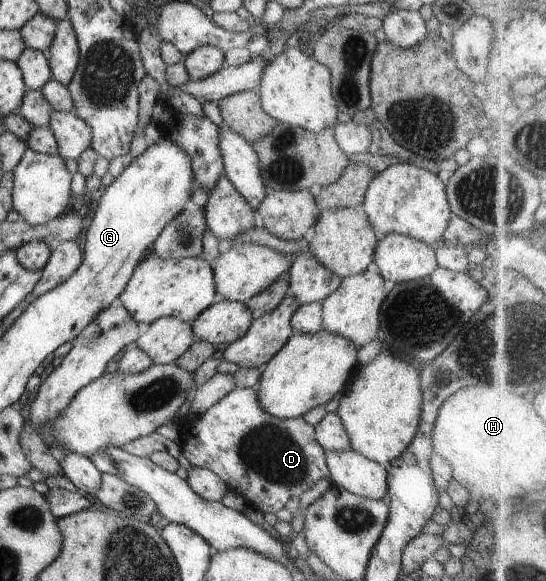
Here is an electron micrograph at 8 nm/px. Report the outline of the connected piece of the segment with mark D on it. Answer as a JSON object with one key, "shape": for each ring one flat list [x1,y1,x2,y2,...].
{"shape":[[236,387,199,416,197,423,187,424,183,429,181,448,191,466,215,472,231,491,239,493,245,499,248,506,263,514,276,514,285,508,290,499,301,497,318,480,329,478,329,469,326,451,317,443,314,427,303,416,289,419,273,417,261,407,256,390,257,388]]}

